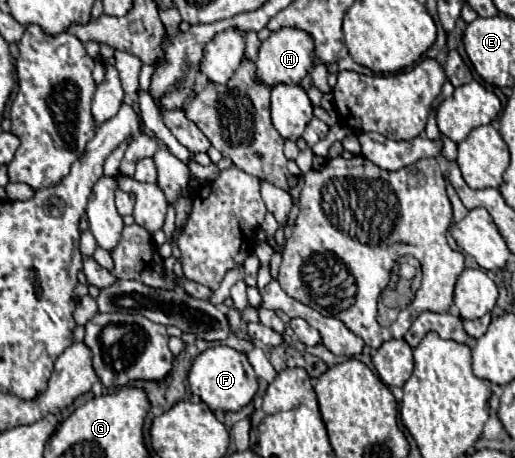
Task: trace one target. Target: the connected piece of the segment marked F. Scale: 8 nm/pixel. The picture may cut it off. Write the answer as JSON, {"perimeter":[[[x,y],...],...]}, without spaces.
{"perimeter":[[[224,345],[206,349],[204,353],[200,353],[192,363],[188,381],[190,381],[192,395],[200,397],[212,411],[224,411],[224,413],[240,411],[252,401],[254,393],[258,391],[258,379],[246,355]]]}

